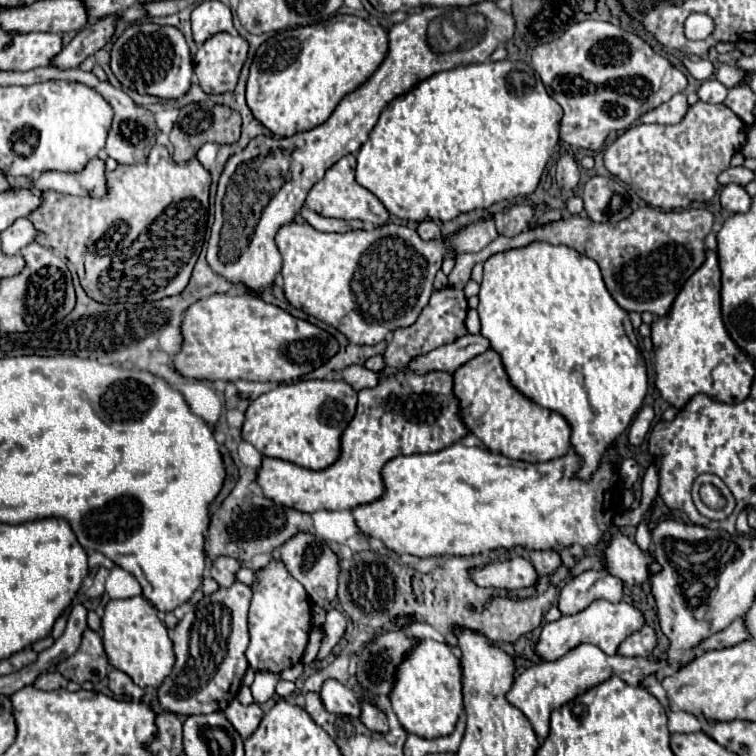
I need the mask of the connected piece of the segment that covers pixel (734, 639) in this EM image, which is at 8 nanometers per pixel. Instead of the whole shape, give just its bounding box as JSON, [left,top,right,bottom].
[697,618,749,652]

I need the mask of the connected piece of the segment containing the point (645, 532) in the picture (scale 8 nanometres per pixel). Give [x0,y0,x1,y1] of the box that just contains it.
[635,518,651,552]

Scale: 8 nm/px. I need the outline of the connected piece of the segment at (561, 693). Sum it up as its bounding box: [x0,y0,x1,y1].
[507,644,667,738]

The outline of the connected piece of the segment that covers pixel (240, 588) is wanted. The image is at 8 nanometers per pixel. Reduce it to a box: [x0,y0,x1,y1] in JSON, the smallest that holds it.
[157,582,249,716]

